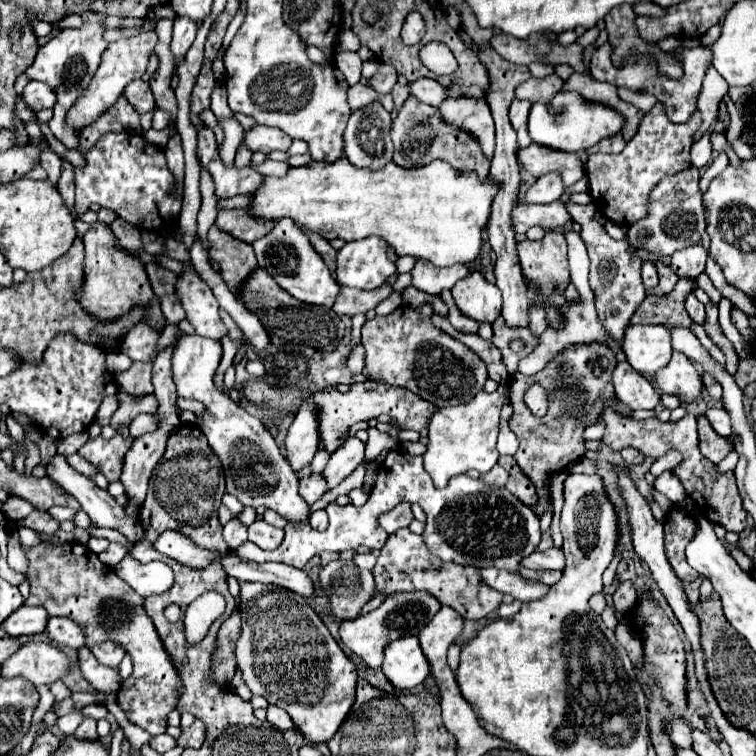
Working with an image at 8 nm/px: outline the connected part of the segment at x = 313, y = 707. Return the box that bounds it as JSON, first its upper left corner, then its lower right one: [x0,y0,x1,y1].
[237,583,357,743]

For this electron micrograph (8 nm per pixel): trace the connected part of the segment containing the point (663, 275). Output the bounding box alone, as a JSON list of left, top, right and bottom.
[655,263,679,295]

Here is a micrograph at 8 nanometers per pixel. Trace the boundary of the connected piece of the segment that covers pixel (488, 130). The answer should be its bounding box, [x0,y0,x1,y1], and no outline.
[439,97,495,159]

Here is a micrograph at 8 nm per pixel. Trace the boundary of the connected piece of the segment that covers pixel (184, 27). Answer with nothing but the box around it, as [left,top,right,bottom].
[171,17,197,59]

